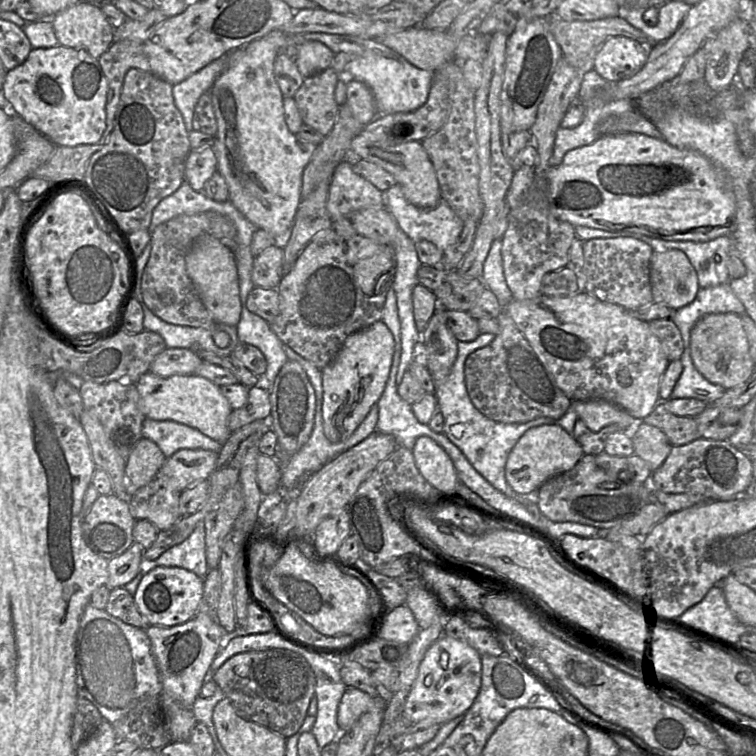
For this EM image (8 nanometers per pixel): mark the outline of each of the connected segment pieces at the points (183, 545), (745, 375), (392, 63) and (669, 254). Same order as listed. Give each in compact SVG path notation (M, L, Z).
M200 522L190 536L165 551L156 560L157 566L180 567L204 577L209 571L206 560L205 527Z
M735 313L707 314L701 317L691 330L690 354L696 369L708 381L726 390L743 384L755 372L742 320Z
M384 44L383 47L377 47L375 51L378 54L353 55L353 60L346 64L344 76L363 82L371 89L377 114L408 113L423 106L429 96L433 72L414 66L399 53Z
M678 249L654 252L650 261L653 301L673 310L690 304L700 286L695 268Z

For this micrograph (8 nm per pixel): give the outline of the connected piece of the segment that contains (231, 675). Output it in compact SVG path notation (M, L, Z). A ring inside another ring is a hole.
M269 648L237 653L212 675L229 698L236 713L288 738L302 726L315 695L316 676L308 660L287 648Z

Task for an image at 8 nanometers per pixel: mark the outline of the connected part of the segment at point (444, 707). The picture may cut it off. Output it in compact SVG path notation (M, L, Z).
M443 634L425 652L406 697L402 716L412 723L431 720L443 724L464 715L478 695L481 672L481 655L465 642Z

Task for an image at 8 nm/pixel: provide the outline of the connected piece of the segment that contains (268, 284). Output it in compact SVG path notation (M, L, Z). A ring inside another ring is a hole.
M279 244L265 249L253 260L251 280L255 287L276 289L285 274L284 250Z

